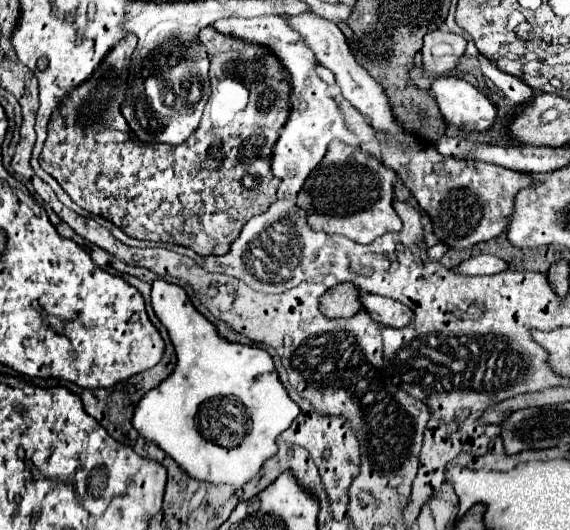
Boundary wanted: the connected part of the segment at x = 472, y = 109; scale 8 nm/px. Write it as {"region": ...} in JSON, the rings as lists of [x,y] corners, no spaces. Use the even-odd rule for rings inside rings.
{"region":[[[438,76],[434,78],[430,92],[434,94],[444,120],[466,132],[484,132],[496,120],[494,104],[464,78]]]}

